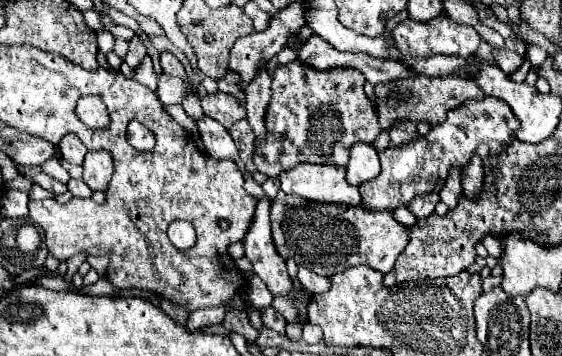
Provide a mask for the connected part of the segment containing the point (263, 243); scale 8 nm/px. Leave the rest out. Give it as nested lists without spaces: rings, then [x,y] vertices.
[[[261,199],[257,203],[253,223],[249,231],[245,233],[243,249],[245,257],[251,261],[255,275],[267,283],[267,287],[273,291],[273,295],[291,295],[293,301],[297,299],[297,293],[293,291],[291,279],[287,275],[285,259],[277,253],[273,239],[271,239],[271,225],[269,225],[269,199]]]

